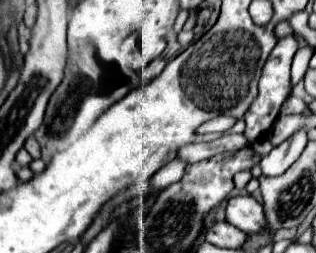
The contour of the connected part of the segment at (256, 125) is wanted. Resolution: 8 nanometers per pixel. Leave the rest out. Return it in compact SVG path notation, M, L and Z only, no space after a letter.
M286 36L282 38L276 48L272 50L268 62L264 64L264 70L262 70L262 78L260 78L260 84L258 84L258 98L252 102L252 106L248 108L244 120L246 120L246 132L244 136L250 138L250 140L256 140L260 138L264 132L268 132L272 128L272 124L276 122L278 118L278 112L280 112L280 106L284 104L284 100L290 96L292 92L292 78L290 78L290 64L292 64L292 58L298 50L298 42L296 42L296 36Z

